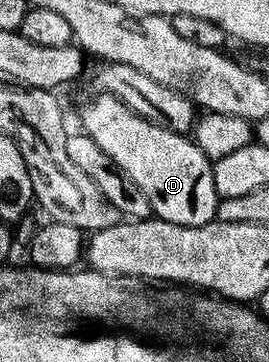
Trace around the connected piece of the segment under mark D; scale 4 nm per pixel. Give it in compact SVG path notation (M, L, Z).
M96 95L80 111L83 134L94 137L125 173L146 193L152 215L174 225L201 227L216 219L213 160L198 149L195 138L167 131L134 113L118 97Z

